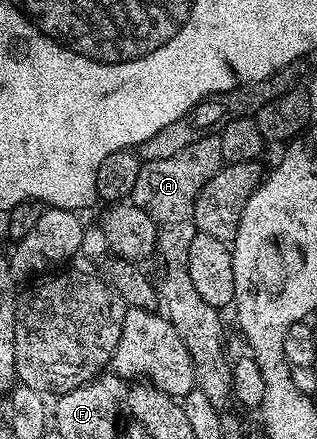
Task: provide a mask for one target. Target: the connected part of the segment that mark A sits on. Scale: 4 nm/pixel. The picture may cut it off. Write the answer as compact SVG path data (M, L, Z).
M220 137L199 138L194 144L182 148L178 156L169 156L167 160L144 162L138 172L138 184L134 184L134 192L131 196L131 201L147 212L156 225L155 257L160 258L161 270L160 282L158 278L158 298L162 303L163 313L170 320L170 324L174 324L178 336L182 336L182 344L186 344L186 352L190 352L197 387L202 392L206 392L210 404L214 404L214 408L221 412L227 411L228 402L233 401L232 362L224 355L224 322L220 319L221 311L215 306L206 304L206 300L202 300L201 294L194 289L194 283L190 280L188 257L190 240L194 240L194 236L198 233L194 224L194 200L198 200L198 192L202 192L206 183L225 165Z

